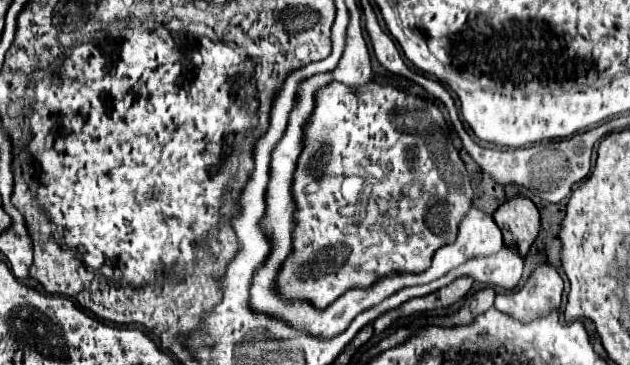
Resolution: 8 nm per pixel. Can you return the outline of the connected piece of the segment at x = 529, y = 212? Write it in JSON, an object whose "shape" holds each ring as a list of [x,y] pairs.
{"shape":[[[516,195],[494,211],[494,221],[500,227],[504,241],[508,245],[518,245],[518,251],[526,255],[540,229],[540,215],[536,205],[528,197]]]}

